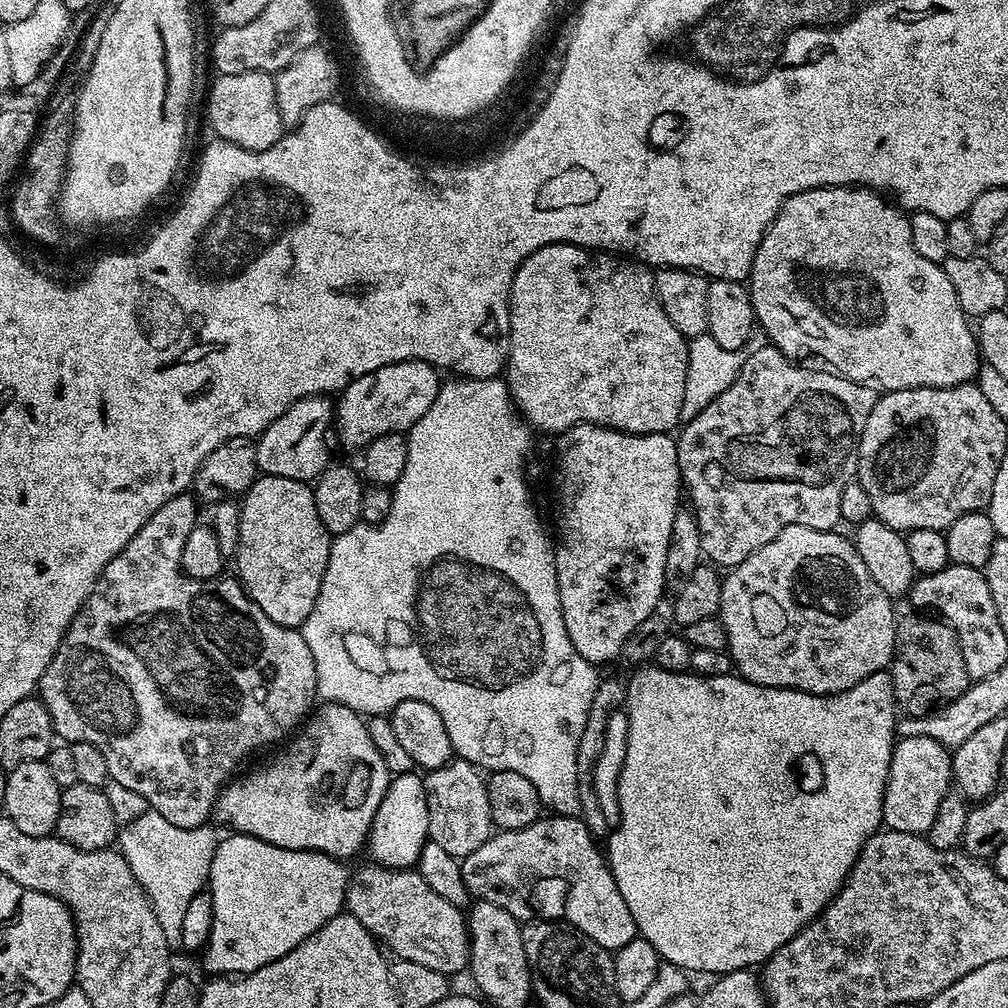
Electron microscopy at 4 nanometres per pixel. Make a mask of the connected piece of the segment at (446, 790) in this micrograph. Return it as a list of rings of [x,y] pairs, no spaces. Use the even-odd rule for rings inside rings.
[[[453,758],[440,768],[431,769],[423,777],[423,782],[428,807],[429,841],[442,846],[446,854],[471,858],[474,850],[478,850],[478,846],[482,846],[482,842],[486,842],[494,832],[488,785],[481,769],[469,760]]]

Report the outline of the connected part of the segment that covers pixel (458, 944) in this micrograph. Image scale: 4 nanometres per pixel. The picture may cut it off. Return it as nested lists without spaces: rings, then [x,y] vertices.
[[[368,862],[365,868],[351,873],[346,898],[344,899],[347,915],[358,918],[369,934],[397,960],[418,962],[418,966],[430,966],[445,974],[465,971],[468,968],[468,921],[465,913],[454,902],[446,902],[442,894],[437,894],[426,878],[418,870],[407,868],[383,868],[375,862]]]

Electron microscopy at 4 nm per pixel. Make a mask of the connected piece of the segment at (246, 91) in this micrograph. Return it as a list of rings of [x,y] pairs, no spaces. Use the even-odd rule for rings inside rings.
[[[271,72],[217,75],[208,92],[208,124],[221,140],[251,152],[274,146],[285,131],[278,114],[276,82]]]

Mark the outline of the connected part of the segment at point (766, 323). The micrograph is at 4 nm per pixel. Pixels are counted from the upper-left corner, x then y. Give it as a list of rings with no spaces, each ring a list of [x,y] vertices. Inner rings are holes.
[[[859,186],[811,188],[786,198],[774,222],[764,232],[762,242],[754,254],[752,273],[748,275],[746,281],[759,331],[764,331],[772,339],[769,341],[774,347],[785,356],[796,358],[796,355],[804,350],[820,354],[830,363],[827,365],[839,372],[841,376],[864,384],[867,388],[874,388],[880,394],[897,392],[903,388],[953,388],[959,384],[975,381],[982,357],[973,325],[969,317],[965,316],[960,309],[958,294],[954,294],[954,286],[950,286],[950,278],[946,278],[941,265],[930,262],[930,258],[922,258],[922,254],[914,250],[914,242],[910,242],[908,216],[899,207],[891,203],[888,205],[883,198],[885,199],[883,195]]]

